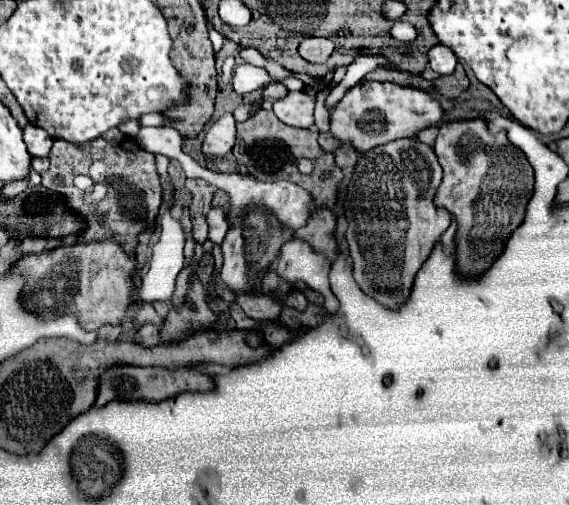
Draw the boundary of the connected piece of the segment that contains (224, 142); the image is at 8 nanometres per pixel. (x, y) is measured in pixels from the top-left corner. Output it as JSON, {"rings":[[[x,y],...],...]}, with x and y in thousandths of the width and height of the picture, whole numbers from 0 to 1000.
{"rings":[[[392,226],[385,238],[378,238],[364,261],[360,261],[360,277],[357,277],[357,309],[364,321],[378,317],[378,313],[395,313],[406,305],[406,293],[413,289],[413,238],[409,226]]]}

